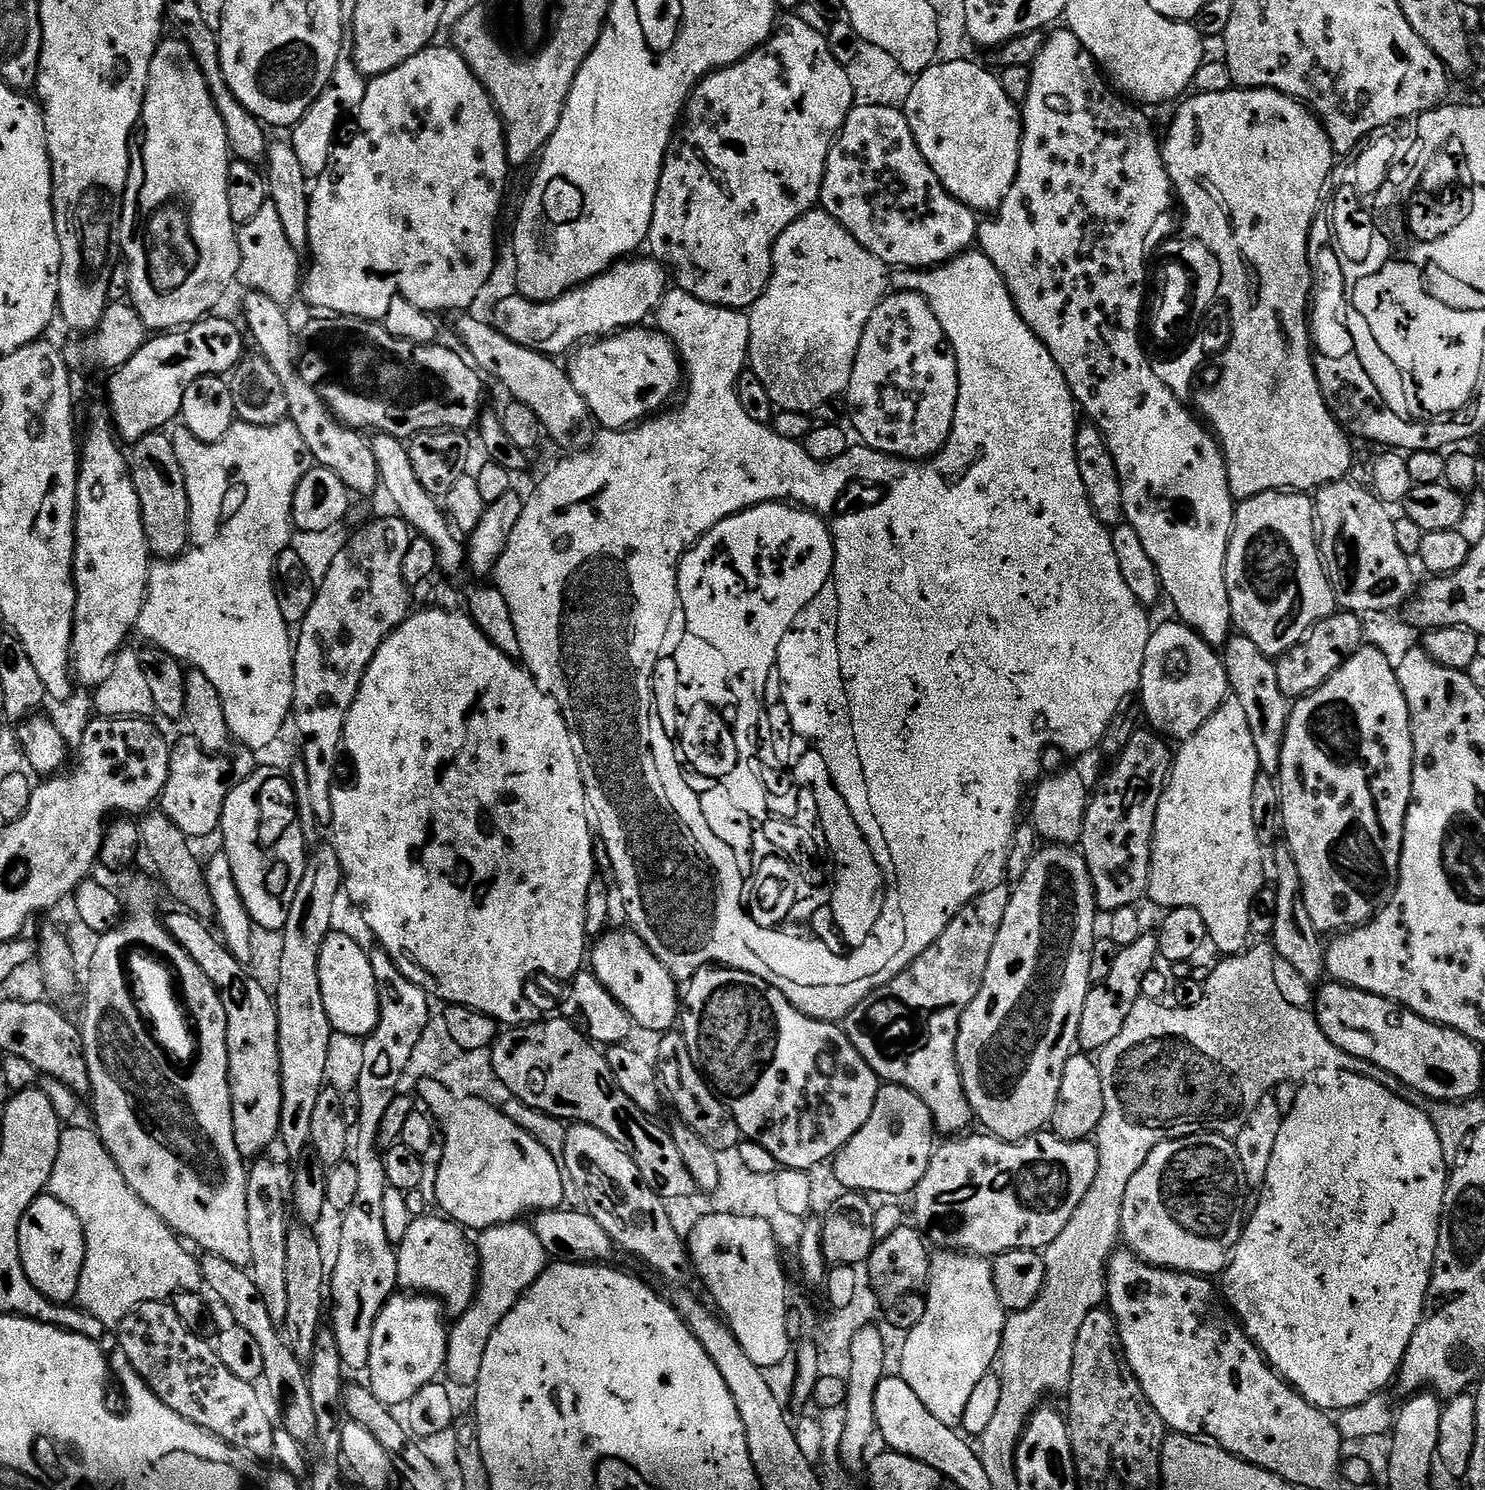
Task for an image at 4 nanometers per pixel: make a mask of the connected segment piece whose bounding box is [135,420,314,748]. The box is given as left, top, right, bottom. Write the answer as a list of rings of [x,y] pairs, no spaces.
[[[289,420],[268,428],[237,422],[222,439],[213,444],[207,444],[194,438],[194,434],[190,434],[190,430],[186,427],[176,427],[171,429],[170,437],[174,451],[178,456],[178,462],[181,463],[182,474],[185,476],[186,494],[189,496],[188,544],[177,559],[173,559],[171,562],[156,562],[149,567],[148,592],[144,595],[142,614],[138,618],[135,631],[138,636],[140,632],[141,638],[148,643],[148,646],[161,648],[181,664],[206,674],[206,678],[210,678],[210,682],[214,682],[214,686],[222,698],[222,706],[226,710],[226,722],[232,731],[233,741],[241,740],[248,748],[268,748],[279,738],[284,723],[286,725],[289,723],[292,714],[292,699],[294,698],[294,636],[293,633],[288,633],[290,625],[283,620],[282,613],[278,608],[277,586],[274,583],[276,559],[285,548],[293,543],[291,540],[294,525],[291,517],[294,492],[297,490],[298,482],[314,466],[312,454],[298,428]]]

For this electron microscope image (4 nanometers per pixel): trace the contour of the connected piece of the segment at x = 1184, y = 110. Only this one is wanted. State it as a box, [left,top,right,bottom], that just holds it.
[1154,86,1353,501]

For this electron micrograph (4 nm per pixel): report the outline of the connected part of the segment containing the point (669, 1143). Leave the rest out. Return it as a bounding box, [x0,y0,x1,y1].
[490,1019,697,1202]

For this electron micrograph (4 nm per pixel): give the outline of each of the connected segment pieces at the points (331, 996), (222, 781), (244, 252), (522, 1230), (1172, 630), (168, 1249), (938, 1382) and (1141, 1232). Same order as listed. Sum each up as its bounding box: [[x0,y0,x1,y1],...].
[[318,932,380,1038],[158,738,234,837],[238,203,302,306],[444,1223,550,1390],[1138,620,1229,742],[47,1126,205,1326],[898,1250,1006,1428],[1120,1132,1246,1277]]

